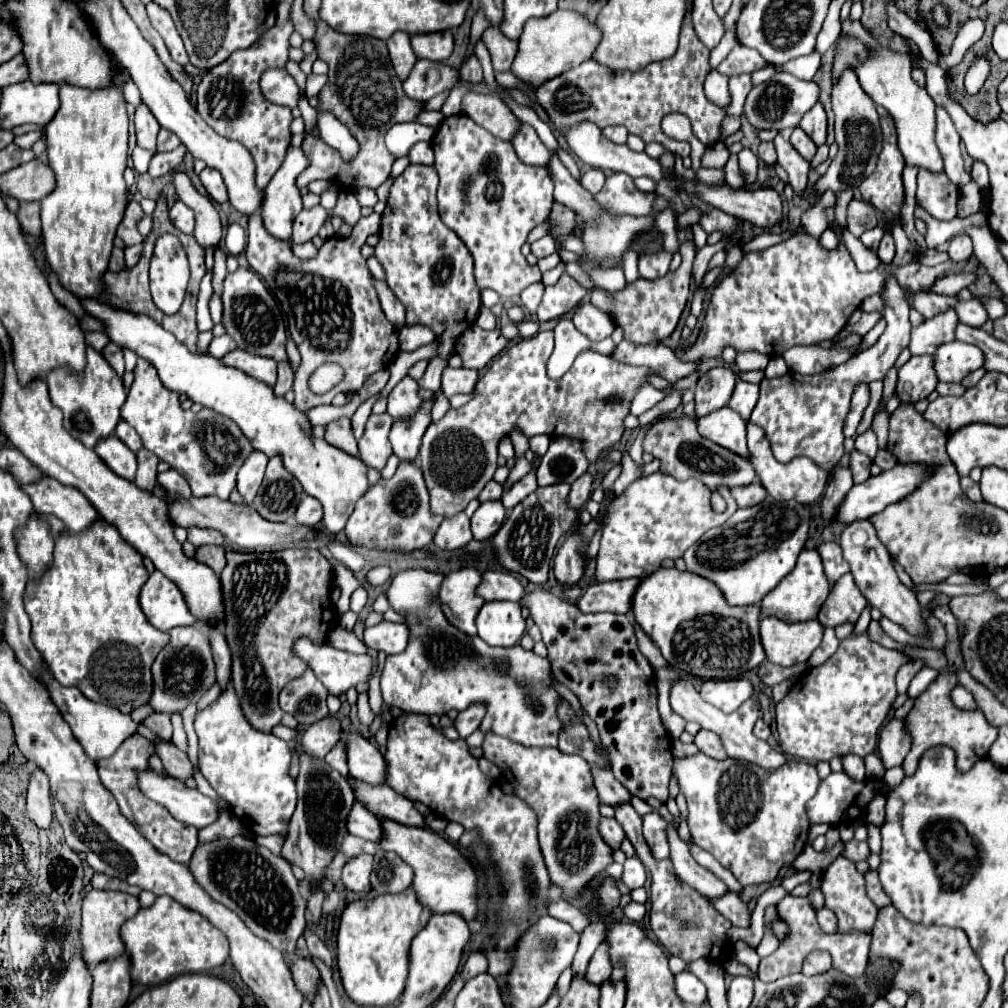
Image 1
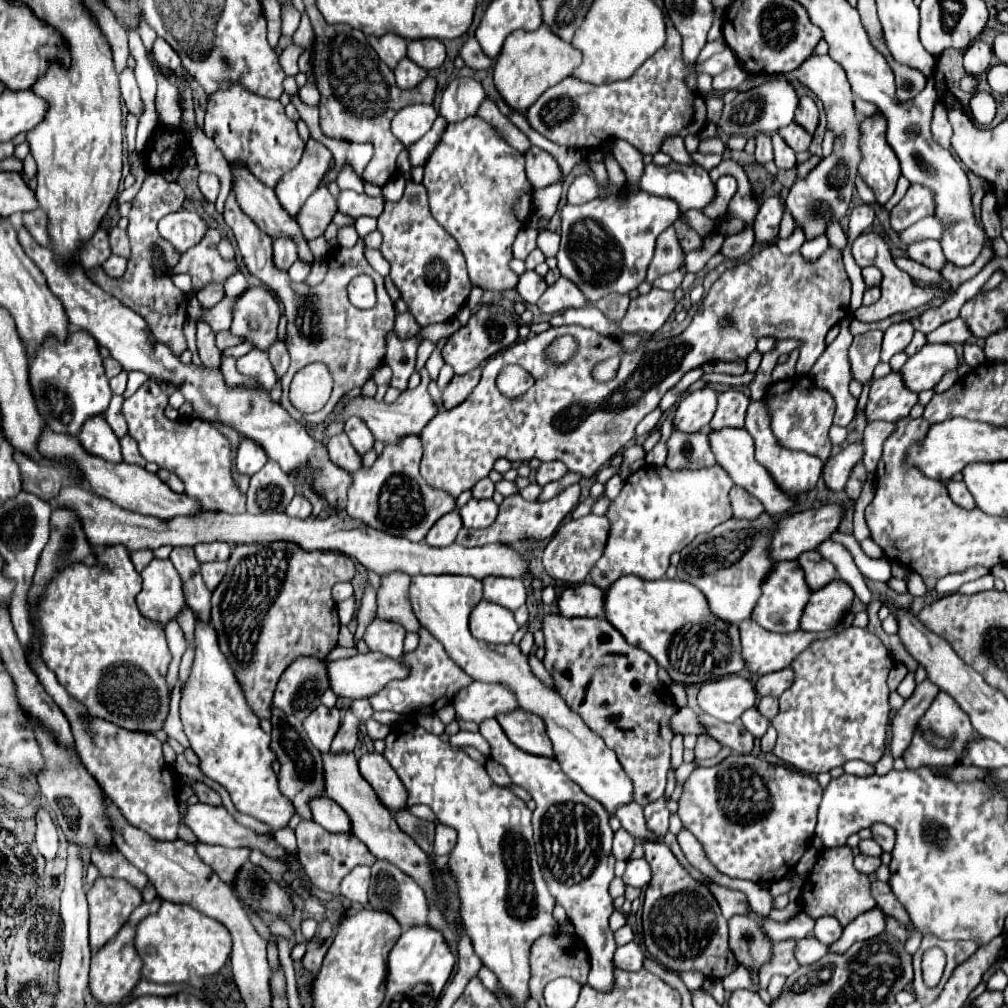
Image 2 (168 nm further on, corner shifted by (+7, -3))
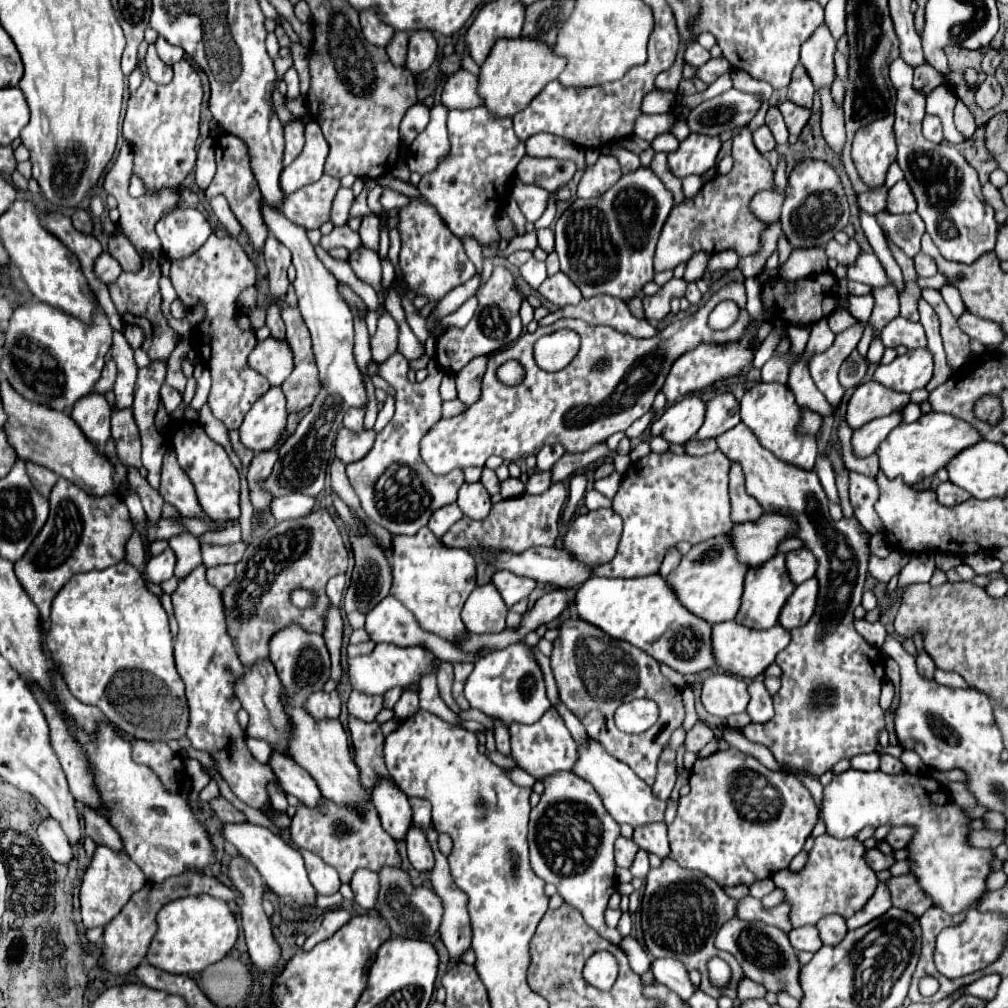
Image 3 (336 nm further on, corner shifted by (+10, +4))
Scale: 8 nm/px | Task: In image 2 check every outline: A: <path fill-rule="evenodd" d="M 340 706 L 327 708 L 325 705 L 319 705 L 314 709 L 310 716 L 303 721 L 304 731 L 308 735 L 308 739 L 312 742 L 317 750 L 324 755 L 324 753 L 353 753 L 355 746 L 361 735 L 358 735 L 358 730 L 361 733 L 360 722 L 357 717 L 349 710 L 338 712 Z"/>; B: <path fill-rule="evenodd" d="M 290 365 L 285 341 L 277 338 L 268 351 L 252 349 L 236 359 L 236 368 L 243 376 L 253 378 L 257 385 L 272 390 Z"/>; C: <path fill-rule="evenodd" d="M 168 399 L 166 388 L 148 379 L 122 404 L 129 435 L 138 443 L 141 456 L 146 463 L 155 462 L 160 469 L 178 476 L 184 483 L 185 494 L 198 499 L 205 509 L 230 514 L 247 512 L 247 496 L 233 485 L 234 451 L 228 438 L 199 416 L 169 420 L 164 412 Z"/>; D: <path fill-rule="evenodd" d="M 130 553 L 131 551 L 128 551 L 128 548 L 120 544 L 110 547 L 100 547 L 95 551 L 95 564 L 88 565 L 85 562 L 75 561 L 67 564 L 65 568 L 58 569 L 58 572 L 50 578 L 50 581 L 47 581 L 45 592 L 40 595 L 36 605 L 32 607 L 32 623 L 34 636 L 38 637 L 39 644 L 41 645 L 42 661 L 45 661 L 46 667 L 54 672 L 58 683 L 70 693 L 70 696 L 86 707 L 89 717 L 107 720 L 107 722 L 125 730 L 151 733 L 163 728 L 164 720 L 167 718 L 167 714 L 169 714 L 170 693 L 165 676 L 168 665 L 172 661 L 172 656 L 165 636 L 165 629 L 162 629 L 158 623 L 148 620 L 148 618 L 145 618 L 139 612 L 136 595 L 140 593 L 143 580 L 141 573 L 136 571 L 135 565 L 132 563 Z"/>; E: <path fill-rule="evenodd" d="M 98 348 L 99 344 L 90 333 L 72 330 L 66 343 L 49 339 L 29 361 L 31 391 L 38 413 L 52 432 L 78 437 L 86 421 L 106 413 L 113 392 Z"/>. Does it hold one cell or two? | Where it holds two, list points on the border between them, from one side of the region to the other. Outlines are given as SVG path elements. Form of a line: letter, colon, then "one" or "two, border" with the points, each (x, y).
A: two, border (343, 712), (340, 725), (333, 735), (329, 750)
B: two, border (267, 351), (271, 368), (278, 381)
C: one
D: one
E: one

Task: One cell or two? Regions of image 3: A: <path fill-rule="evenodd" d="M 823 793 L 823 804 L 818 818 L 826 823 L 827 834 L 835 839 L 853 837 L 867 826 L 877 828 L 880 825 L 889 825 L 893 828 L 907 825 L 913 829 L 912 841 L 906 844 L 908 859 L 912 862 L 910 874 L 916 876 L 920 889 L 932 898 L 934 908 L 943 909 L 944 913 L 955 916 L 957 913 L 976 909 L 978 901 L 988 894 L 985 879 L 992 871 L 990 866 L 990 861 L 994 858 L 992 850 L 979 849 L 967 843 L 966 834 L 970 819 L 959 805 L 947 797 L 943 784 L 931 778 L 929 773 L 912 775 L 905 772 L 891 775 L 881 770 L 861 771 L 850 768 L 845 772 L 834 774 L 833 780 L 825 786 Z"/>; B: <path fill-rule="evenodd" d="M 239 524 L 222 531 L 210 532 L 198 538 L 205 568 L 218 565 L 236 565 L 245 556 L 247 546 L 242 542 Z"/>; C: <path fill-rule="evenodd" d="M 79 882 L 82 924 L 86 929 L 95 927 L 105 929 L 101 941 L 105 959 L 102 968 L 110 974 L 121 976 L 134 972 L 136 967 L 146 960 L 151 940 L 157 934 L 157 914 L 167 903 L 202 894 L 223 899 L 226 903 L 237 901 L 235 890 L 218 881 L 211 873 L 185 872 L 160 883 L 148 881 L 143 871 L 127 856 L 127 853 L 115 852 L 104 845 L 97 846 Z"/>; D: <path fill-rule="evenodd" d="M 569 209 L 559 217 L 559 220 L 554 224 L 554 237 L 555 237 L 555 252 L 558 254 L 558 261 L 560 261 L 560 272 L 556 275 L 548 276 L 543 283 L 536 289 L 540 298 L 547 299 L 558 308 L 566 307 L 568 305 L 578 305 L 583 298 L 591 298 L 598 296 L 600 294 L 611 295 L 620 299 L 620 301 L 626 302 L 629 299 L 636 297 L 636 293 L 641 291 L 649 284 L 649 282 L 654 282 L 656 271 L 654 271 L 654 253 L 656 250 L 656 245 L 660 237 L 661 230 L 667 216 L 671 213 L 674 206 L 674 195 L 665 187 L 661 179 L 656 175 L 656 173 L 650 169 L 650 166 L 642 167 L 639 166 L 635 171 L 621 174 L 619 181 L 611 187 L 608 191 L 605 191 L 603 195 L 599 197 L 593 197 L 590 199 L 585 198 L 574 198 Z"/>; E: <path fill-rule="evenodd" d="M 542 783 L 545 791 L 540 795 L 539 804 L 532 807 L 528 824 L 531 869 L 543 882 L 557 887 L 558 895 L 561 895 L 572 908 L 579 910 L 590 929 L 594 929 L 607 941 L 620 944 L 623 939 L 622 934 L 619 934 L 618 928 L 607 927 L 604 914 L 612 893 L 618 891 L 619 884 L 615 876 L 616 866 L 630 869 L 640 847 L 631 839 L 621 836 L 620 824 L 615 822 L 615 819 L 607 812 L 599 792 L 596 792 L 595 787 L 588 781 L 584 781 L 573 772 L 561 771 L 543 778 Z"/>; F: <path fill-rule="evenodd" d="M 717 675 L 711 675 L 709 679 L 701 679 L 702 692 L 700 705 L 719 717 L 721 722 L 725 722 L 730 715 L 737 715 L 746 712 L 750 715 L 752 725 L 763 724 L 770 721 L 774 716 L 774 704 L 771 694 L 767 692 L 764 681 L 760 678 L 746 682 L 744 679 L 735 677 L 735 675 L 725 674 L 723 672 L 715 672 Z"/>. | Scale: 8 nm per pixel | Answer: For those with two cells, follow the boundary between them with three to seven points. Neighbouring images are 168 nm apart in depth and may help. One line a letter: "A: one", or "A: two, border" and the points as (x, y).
A: one
B: two, border (241, 542), (213, 545), (204, 543), (201, 546)
C: two, border (148, 881), (126, 901), (104, 928)
D: two, border (560, 272), (563, 272), (576, 285), (583, 297)
E: two, border (620, 836), (613, 844), (613, 857), (616, 865)
F: two, border (748, 682), (747, 691), (749, 699), (745, 708), (746, 711)

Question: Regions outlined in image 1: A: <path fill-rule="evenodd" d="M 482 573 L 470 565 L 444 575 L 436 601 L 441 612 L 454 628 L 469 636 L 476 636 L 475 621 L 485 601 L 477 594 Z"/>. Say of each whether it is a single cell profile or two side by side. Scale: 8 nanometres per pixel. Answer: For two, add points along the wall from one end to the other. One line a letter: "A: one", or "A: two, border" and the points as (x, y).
A: one

